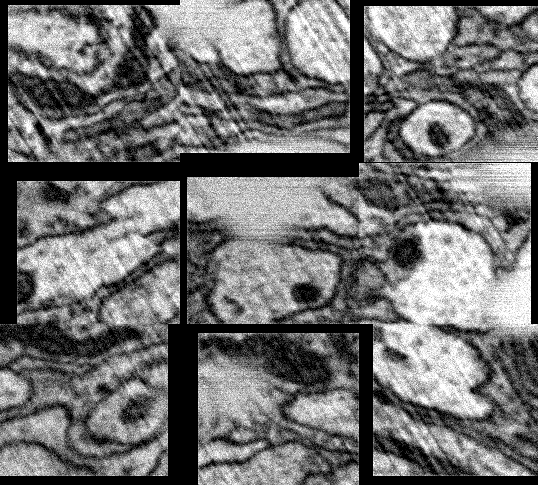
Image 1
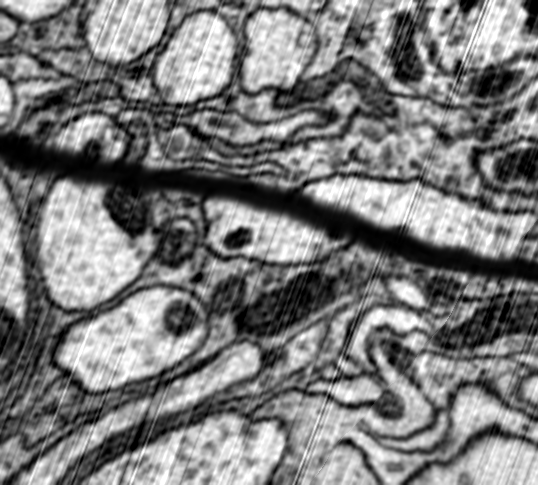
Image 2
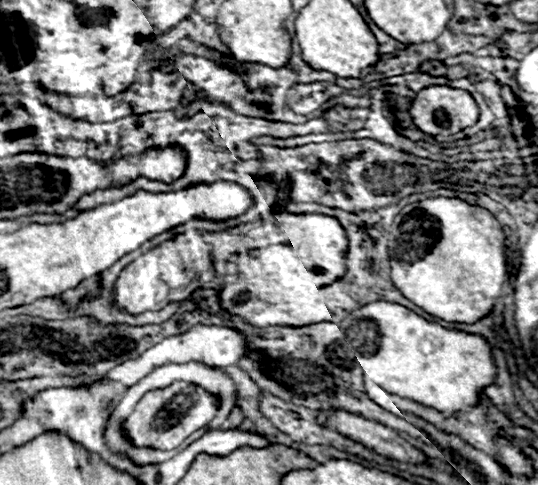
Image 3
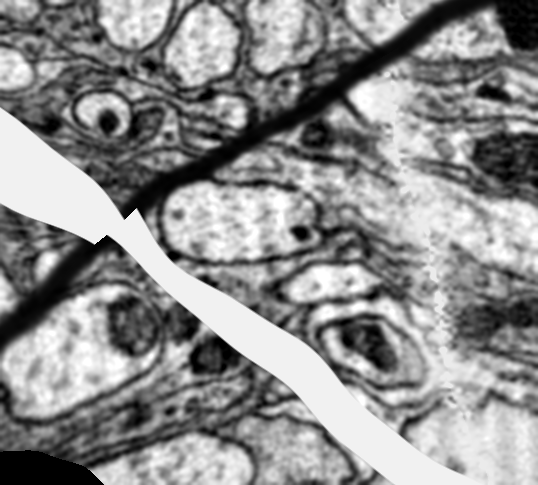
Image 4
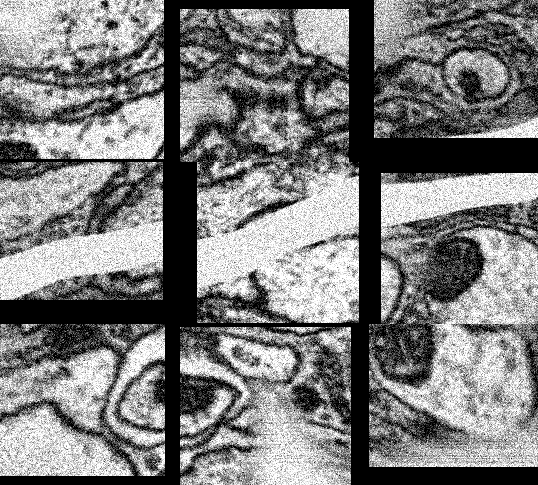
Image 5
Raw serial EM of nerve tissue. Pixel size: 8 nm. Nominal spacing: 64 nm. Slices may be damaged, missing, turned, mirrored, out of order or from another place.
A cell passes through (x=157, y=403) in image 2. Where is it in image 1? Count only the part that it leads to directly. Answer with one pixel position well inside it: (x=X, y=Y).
(x=340, y=412)

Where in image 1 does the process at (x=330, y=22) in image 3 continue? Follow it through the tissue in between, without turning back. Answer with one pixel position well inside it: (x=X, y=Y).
(x=322, y=41)

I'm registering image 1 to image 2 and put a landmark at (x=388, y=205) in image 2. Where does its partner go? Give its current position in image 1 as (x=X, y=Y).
(x=158, y=205)

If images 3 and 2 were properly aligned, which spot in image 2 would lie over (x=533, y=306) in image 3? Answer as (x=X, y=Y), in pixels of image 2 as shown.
(x=6, y=290)

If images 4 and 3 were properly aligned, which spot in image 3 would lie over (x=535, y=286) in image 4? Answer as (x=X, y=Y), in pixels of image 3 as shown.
(x=18, y=308)

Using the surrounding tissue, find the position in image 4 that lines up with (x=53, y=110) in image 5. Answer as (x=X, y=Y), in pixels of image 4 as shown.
(x=457, y=103)

